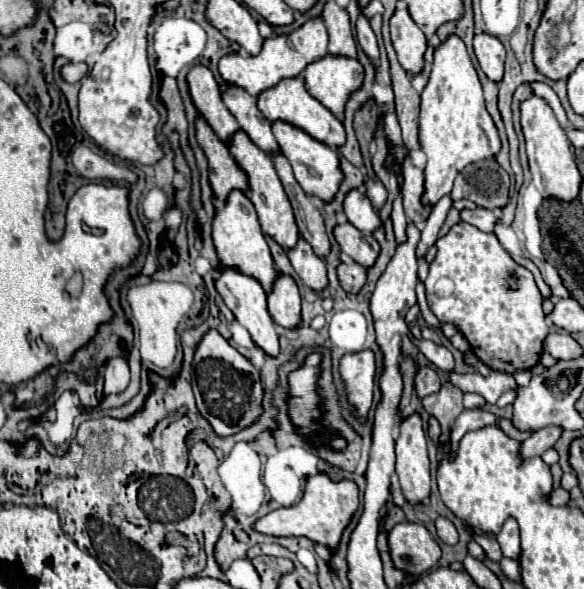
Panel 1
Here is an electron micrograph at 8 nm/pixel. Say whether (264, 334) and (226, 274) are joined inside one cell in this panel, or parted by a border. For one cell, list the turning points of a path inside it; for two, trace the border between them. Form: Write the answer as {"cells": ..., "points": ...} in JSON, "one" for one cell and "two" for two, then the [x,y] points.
{"cells":"one","points":[[249,304]]}

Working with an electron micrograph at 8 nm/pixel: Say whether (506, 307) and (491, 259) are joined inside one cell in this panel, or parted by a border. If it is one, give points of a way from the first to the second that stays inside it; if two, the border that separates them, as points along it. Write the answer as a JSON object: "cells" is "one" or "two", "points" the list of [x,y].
{"cells":"one","points":[[494,283]]}

